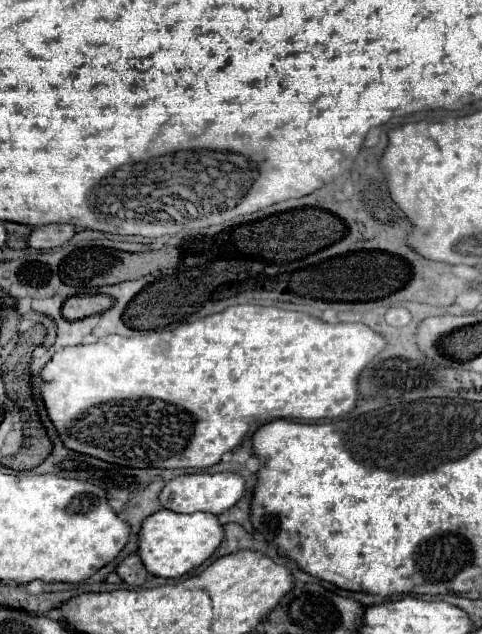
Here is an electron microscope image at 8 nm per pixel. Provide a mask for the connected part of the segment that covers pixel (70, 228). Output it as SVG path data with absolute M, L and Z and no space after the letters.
M66 223L64 225L42 225L32 231L32 235L28 237L28 245L34 249L52 249L52 247L64 245L74 235L76 235L74 225L66 225Z

